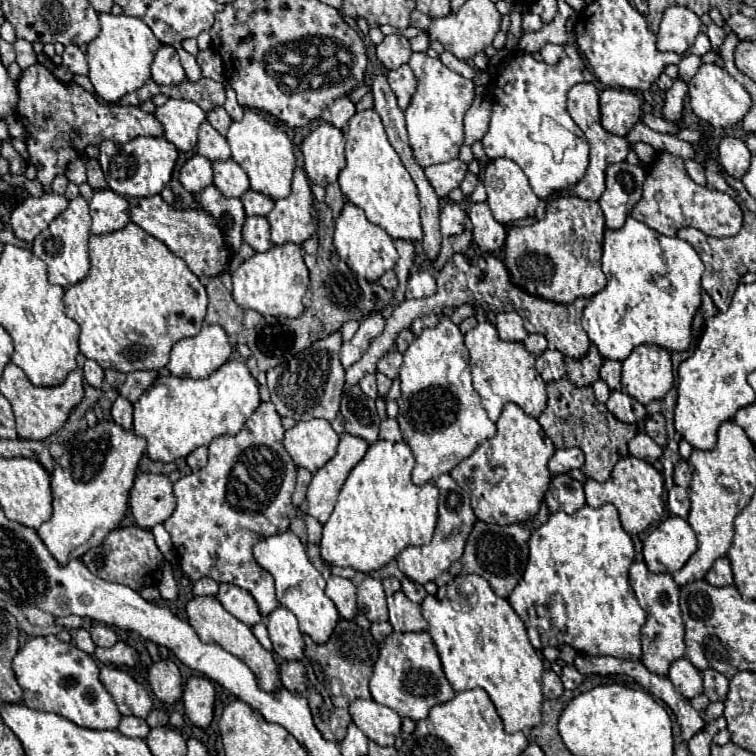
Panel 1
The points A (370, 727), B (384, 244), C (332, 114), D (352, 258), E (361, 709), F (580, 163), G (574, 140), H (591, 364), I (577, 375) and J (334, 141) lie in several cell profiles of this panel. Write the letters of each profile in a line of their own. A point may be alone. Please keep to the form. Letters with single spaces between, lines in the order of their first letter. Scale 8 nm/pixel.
A E
B D
C
F G
H I
J

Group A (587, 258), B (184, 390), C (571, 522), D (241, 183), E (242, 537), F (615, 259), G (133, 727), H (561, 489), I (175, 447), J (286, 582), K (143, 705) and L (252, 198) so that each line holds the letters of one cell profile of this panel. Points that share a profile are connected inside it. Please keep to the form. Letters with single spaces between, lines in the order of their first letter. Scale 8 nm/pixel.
A
B I
C
D
E
F
G
H
J
K
L

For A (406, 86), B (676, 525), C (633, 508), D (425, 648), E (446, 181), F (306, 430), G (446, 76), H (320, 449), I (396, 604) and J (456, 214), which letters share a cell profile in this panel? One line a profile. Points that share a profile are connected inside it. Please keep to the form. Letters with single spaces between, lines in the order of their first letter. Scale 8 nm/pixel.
A
B
C
D
E
F H
G
I
J

